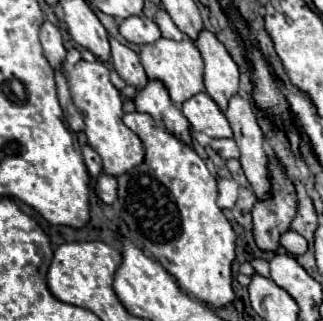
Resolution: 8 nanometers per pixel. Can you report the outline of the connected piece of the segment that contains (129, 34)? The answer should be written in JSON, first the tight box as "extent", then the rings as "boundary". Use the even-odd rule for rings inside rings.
{"extent":[120,16,162,44],"boundary":[[[130,16],[126,20],[120,22],[120,34],[134,44],[152,44],[156,42],[162,34],[160,28],[154,20],[146,18],[146,16]]]}

